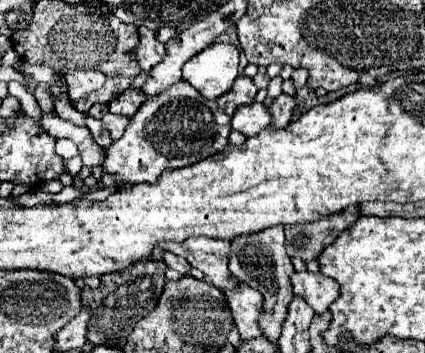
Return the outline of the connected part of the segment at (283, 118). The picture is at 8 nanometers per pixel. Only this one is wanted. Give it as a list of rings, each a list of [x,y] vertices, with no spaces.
[[[280,95],[278,99],[274,99],[274,103],[268,109],[274,117],[274,127],[286,127],[292,121],[292,115],[296,109],[296,97]]]

